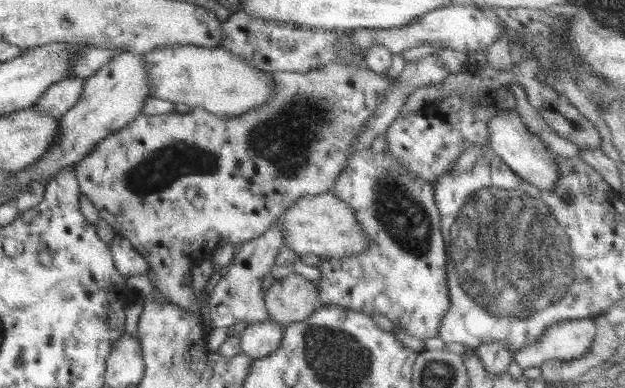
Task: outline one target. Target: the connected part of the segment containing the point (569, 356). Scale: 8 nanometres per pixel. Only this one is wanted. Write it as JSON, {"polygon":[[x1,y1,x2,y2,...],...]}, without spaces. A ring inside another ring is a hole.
{"polygon":[[581,319,581,320,565,320,561,324,553,324,553,328,549,328,545,332,545,336,541,336,541,340,521,348,517,354,514,354,513,358,522,370,526,368,533,368,533,366,540,367,543,363,551,360,573,360,581,358,589,348,591,348,595,336,597,334,597,328,593,319]]}

